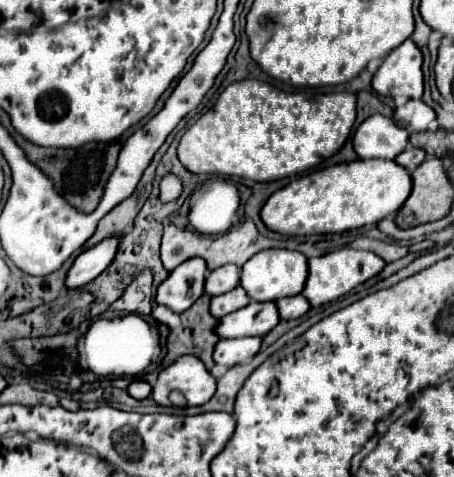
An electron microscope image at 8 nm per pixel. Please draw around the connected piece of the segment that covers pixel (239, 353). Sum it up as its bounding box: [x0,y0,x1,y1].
[214,337,262,367]

